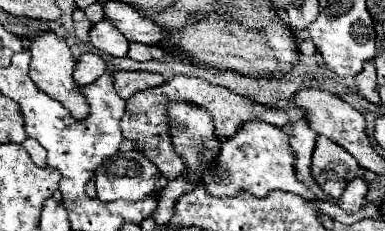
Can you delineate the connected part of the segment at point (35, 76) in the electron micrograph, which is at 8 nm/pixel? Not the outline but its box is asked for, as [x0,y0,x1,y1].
[29,31,89,119]

